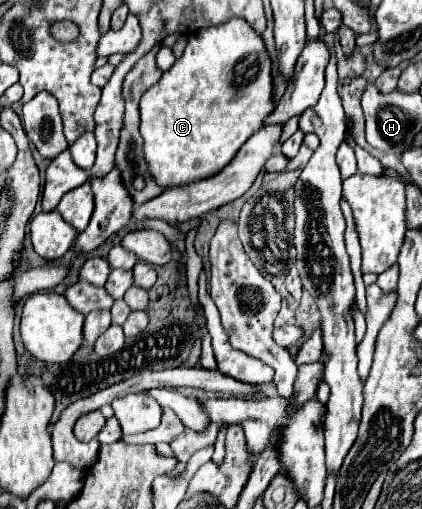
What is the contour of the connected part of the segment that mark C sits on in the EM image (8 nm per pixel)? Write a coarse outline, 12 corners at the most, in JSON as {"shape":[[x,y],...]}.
{"shape":[[243,19],[189,35],[141,97],[161,189],[223,171],[273,111]]}

